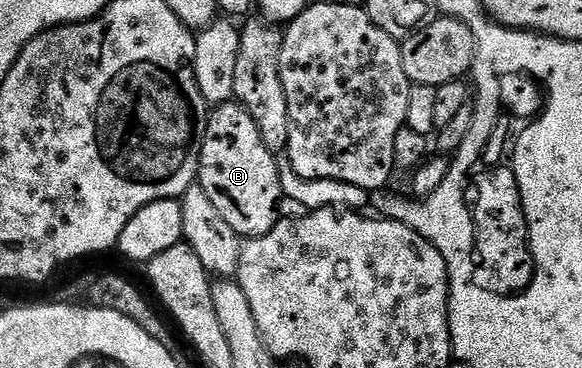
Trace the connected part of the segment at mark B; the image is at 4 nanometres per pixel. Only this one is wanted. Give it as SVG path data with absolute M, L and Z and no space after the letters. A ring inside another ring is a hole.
M234 100L210 111L201 144L197 184L205 188L205 196L213 200L225 224L244 239L268 234L280 221L278 204L284 194L275 154L265 148L261 132L257 132L257 124L253 124L253 116Z

